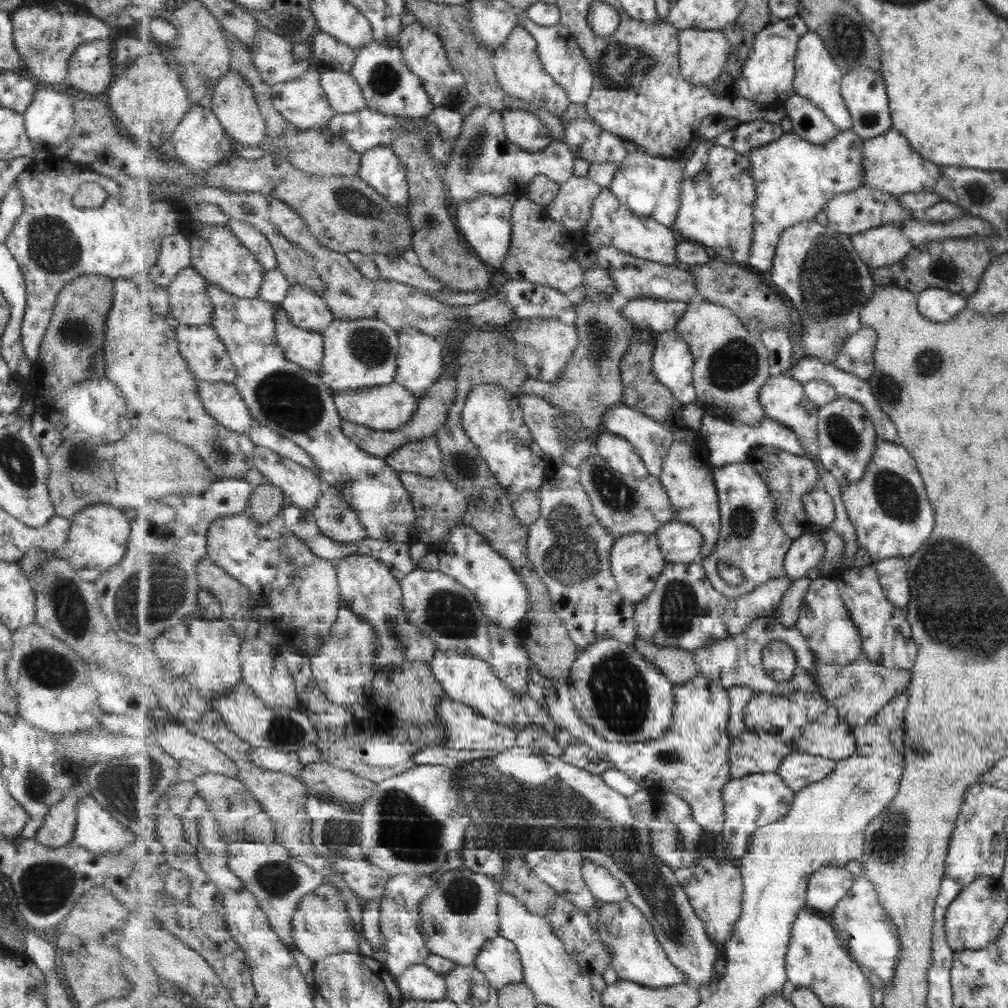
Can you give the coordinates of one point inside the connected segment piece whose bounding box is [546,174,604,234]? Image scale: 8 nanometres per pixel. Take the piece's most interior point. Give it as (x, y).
(572, 206)

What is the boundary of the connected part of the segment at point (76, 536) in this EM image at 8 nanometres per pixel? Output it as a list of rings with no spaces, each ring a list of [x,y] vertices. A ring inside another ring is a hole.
[[[105,503],[89,505],[76,512],[70,520],[70,530],[65,545],[57,550],[61,558],[64,558],[75,569],[81,580],[94,582],[104,572],[122,560],[128,541],[130,526],[123,511]]]

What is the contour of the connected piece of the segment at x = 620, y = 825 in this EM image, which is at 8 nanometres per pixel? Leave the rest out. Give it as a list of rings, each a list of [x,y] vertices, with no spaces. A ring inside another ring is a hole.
[[[435,746],[435,748],[425,748],[425,752],[421,752],[421,756],[417,756],[417,765],[419,764],[444,765],[445,768],[451,769],[451,772],[453,772],[452,786],[460,797],[461,815],[471,818],[475,824],[472,829],[473,844],[481,847],[484,846],[488,849],[500,850],[501,854],[508,858],[514,856],[524,857],[530,848],[557,848],[557,844],[561,844],[563,850],[581,851],[585,859],[588,858],[596,862],[599,866],[608,868],[613,873],[613,876],[621,880],[621,883],[627,890],[628,899],[632,901],[633,904],[637,905],[637,908],[639,908],[641,912],[644,912],[644,915],[652,921],[657,938],[660,940],[660,943],[664,945],[669,960],[672,960],[673,964],[688,976],[689,984],[695,986],[699,990],[705,990],[705,986],[716,977],[716,964],[719,952],[712,937],[708,935],[704,920],[701,920],[701,917],[697,916],[696,909],[693,908],[688,894],[685,893],[684,886],[677,881],[675,869],[665,864],[665,861],[657,856],[655,849],[652,847],[652,830],[649,829],[649,825],[645,824],[643,821],[639,821],[639,819],[633,815],[634,803],[629,797],[624,796],[623,793],[619,793],[616,789],[607,785],[603,778],[594,776],[591,772],[578,768],[576,765],[568,764],[567,761],[562,760],[562,757],[548,756],[542,753],[539,754],[539,752],[533,752],[533,748],[509,748],[509,752],[497,752],[497,756],[493,756],[493,752],[459,751],[457,748]]]

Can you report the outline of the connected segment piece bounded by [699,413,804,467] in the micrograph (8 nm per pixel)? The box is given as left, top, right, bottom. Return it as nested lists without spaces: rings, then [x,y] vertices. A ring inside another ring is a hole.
[[[705,413],[700,428],[699,433],[706,438],[710,460],[715,467],[746,462],[748,453],[760,445],[782,448],[787,452],[797,453],[801,456],[804,454],[804,444],[800,441],[800,436],[789,426],[775,425],[771,423],[771,420],[767,421],[765,425],[757,423],[749,426],[733,421],[727,422]]]

